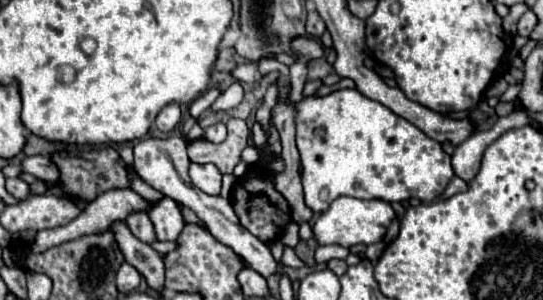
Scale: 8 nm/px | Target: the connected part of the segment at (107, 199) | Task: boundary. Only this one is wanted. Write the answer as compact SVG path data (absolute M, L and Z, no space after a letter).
M115 188L115 190L107 190L103 192L101 196L97 196L93 202L89 202L81 216L77 216L73 222L65 224L65 226L59 226L59 228L53 228L53 230L39 230L37 232L37 238L35 242L31 244L31 250L33 252L43 252L45 248L53 248L57 244L63 244L63 242L69 242L69 240L75 240L75 238L81 238L81 236L87 236L87 234L97 234L97 232L105 232L109 230L109 226L115 222L115 220L125 220L125 216L129 216L129 212L137 212L137 210L147 210L147 202L137 194L133 192L131 188Z

